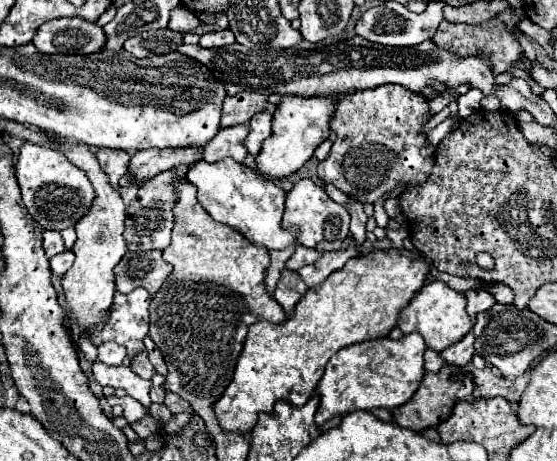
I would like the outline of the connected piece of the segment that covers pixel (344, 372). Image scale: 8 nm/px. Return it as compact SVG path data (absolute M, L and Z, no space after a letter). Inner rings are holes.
M419 333L403 335L397 341L389 337L369 339L341 349L335 357L331 357L329 367L325 367L325 375L317 387L321 403L315 415L315 423L323 425L339 413L351 413L357 409L371 411L375 407L383 407L391 411L407 403L425 375L425 349L425 341Z

